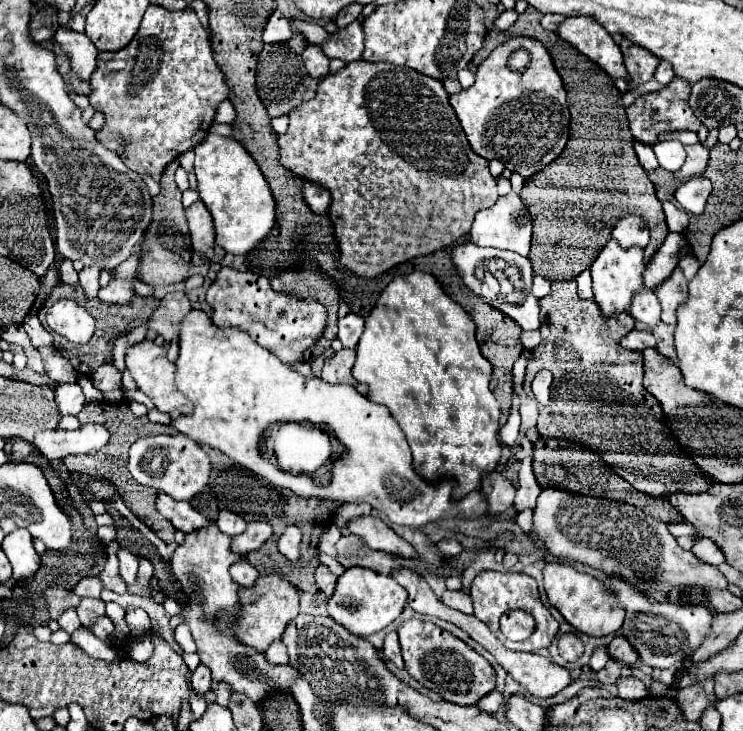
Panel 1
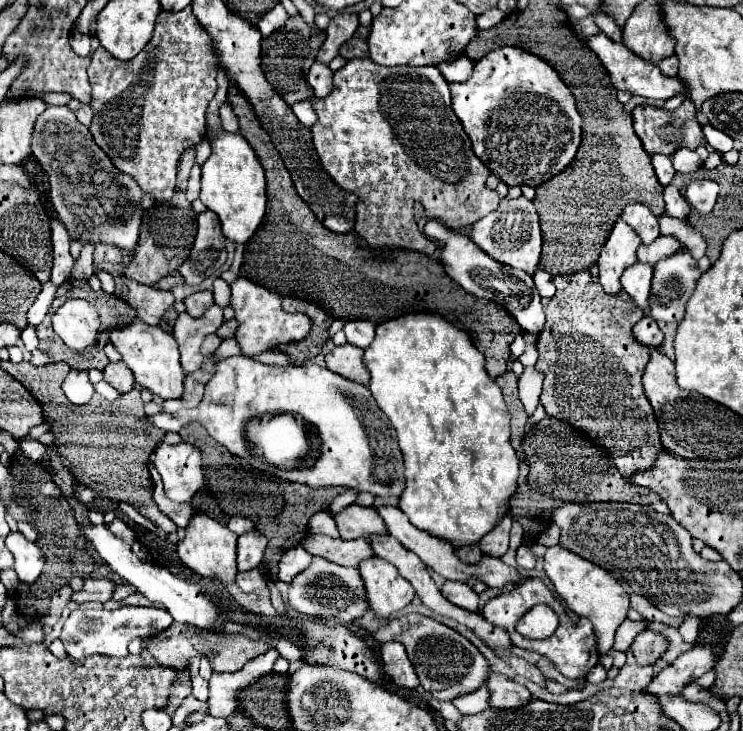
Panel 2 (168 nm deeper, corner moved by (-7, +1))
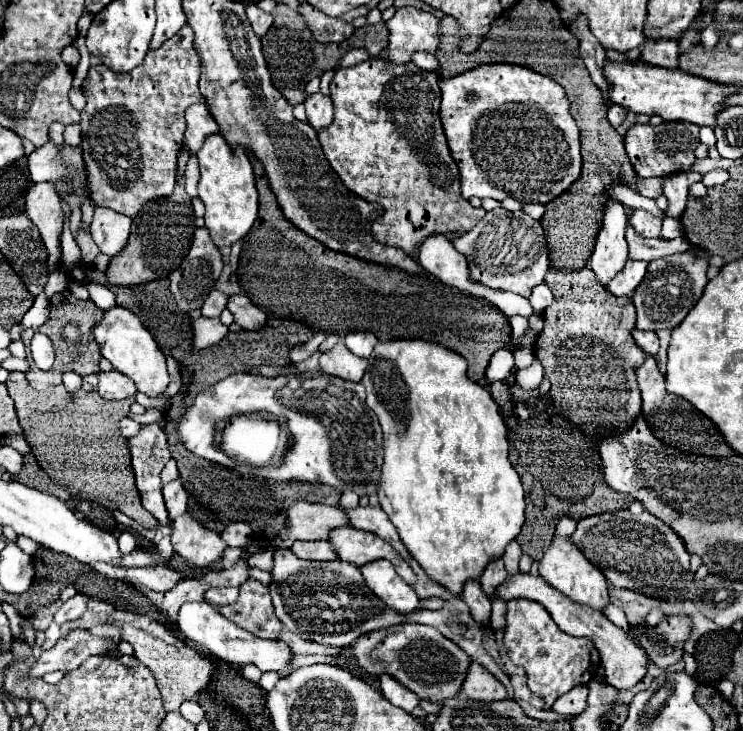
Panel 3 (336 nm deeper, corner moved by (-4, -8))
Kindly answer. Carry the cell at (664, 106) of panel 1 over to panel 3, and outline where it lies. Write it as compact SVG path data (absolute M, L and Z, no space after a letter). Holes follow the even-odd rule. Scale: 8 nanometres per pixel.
M665 121L661 125L633 125L625 135L625 151L635 165L639 177L661 177L687 171L695 163L695 147L699 143L699 127L687 121Z

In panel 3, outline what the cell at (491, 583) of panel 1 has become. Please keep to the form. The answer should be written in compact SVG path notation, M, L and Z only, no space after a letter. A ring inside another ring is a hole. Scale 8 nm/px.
M507 601L505 619L507 627L503 645L507 649L507 655L515 665L525 667L529 689L535 695L541 695L549 707L563 693L571 691L577 685L587 685L595 677L595 671L599 669L599 651L595 649L593 641L587 637L571 637L563 633L555 625L547 609L543 609L543 605L539 605L537 601Z

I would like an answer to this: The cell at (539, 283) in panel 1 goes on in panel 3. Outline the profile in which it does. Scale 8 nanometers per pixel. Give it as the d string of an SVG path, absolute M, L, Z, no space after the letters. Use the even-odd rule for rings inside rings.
M541 283L541 285L537 285L537 287L533 289L529 301L531 301L535 313L541 313L547 305L551 305L551 301L553 301L553 293L551 293L551 289L549 289L545 283Z

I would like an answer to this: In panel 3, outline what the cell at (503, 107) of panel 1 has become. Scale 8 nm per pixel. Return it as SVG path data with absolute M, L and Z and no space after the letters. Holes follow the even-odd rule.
M493 63L493 65L475 67L471 71L465 71L461 75L455 75L451 79L441 81L441 93L443 93L443 99L441 99L441 121L443 121L443 127L445 127L445 135L447 135L447 141L449 141L451 155L457 161L457 167L461 171L461 195L463 197L467 197L467 199L471 199L471 197L479 197L479 199L491 197L491 199L497 199L497 201L503 201L505 197L513 197L513 199L523 201L523 203L541 203L541 205L545 205L545 203L553 201L557 195L561 195L563 191L567 191L573 181L577 181L577 177L581 173L579 129L577 129L575 119L569 113L569 101L567 101L565 89L559 83L555 83L553 79L549 79L549 77L545 77L545 75L533 71L533 69L521 67L521 65Z

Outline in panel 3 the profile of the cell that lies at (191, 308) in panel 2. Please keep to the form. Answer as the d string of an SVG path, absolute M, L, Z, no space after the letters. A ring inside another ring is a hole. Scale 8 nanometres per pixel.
M211 291L207 301L201 307L201 315L203 317L219 317L225 307L227 307L227 295L223 295L219 291Z

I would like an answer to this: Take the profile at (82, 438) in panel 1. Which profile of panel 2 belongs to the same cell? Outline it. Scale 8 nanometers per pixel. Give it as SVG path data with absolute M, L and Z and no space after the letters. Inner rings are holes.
M22 438L18 444L20 444L20 450L24 452L24 456L26 456L28 460L40 460L40 458L46 454L46 450L48 450L48 446L40 444L40 442L34 440L34 438Z

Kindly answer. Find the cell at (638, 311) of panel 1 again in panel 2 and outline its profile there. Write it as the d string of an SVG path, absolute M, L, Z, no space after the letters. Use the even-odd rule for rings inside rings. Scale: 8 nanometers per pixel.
M634 262L632 266L626 268L626 272L620 278L622 288L634 298L634 302L640 308L644 308L644 312L646 312L646 304L648 304L648 298L650 298L650 280L652 280L652 266L650 264L644 264L644 262Z

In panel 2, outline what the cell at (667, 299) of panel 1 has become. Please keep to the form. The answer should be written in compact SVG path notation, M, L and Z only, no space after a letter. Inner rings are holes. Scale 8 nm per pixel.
M678 250L666 258L662 258L654 266L652 276L652 290L650 290L650 316L656 322L680 322L684 318L684 308L688 298L692 296L698 278L702 276L702 270L698 268L698 262L692 258L690 252Z

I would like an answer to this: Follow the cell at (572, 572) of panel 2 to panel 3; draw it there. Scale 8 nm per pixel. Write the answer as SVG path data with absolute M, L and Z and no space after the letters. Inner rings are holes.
M569 537L565 539L553 539L545 557L539 563L539 575L559 593L563 593L565 597L583 603L591 609L599 609L603 611L609 605L609 593L607 593L607 579L603 577L603 573L591 565L583 553L569 541Z

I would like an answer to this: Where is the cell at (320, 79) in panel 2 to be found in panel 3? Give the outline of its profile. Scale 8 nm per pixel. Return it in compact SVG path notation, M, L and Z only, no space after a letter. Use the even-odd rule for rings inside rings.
M313 93L305 99L305 109L307 109L307 121L315 131L327 127L333 121L333 101L329 95L323 93Z

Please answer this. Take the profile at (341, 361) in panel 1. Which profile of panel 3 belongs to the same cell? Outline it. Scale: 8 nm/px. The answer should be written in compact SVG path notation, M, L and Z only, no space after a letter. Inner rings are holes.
M343 339L331 351L321 353L319 363L321 363L323 373L329 373L329 375L335 375L335 377L353 381L353 383L359 383L365 375L365 369L367 369L367 359L353 355L345 347Z

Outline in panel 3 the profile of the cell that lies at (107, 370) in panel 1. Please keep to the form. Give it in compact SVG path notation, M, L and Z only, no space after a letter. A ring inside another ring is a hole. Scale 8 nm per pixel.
M113 369L107 373L103 373L103 371L99 373L97 391L103 399L127 399L137 393L137 387L129 377L125 377L123 373Z

